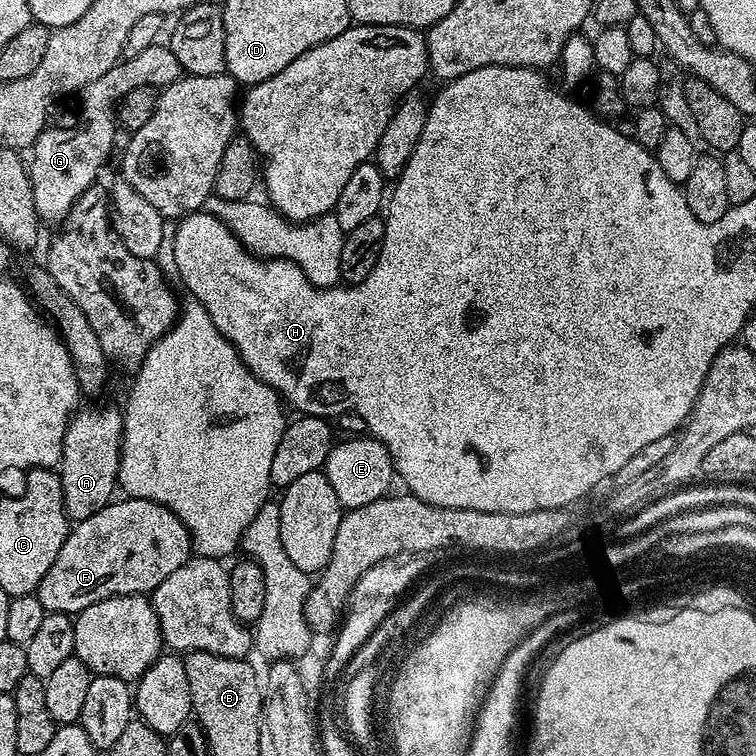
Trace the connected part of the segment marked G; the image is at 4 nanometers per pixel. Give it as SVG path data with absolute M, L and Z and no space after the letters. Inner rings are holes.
M157 42L146 46L146 50L139 52L135 58L121 58L114 66L110 66L110 70L106 70L106 74L102 74L102 78L86 82L86 86L75 93L76 117L72 124L65 128L45 128L30 146L32 162L30 160L27 165L27 171L32 181L34 206L45 225L59 225L66 218L70 206L74 206L80 195L97 183L96 175L112 152L112 139L116 136L112 124L114 126L123 96L138 87L163 90L180 79L181 75L178 58L174 58L167 43Z

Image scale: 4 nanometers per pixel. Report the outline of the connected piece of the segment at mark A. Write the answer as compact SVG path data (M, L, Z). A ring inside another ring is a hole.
M84 408L73 415L64 435L58 475L69 521L84 520L112 503L120 479L120 438L124 435L124 414L116 408Z

